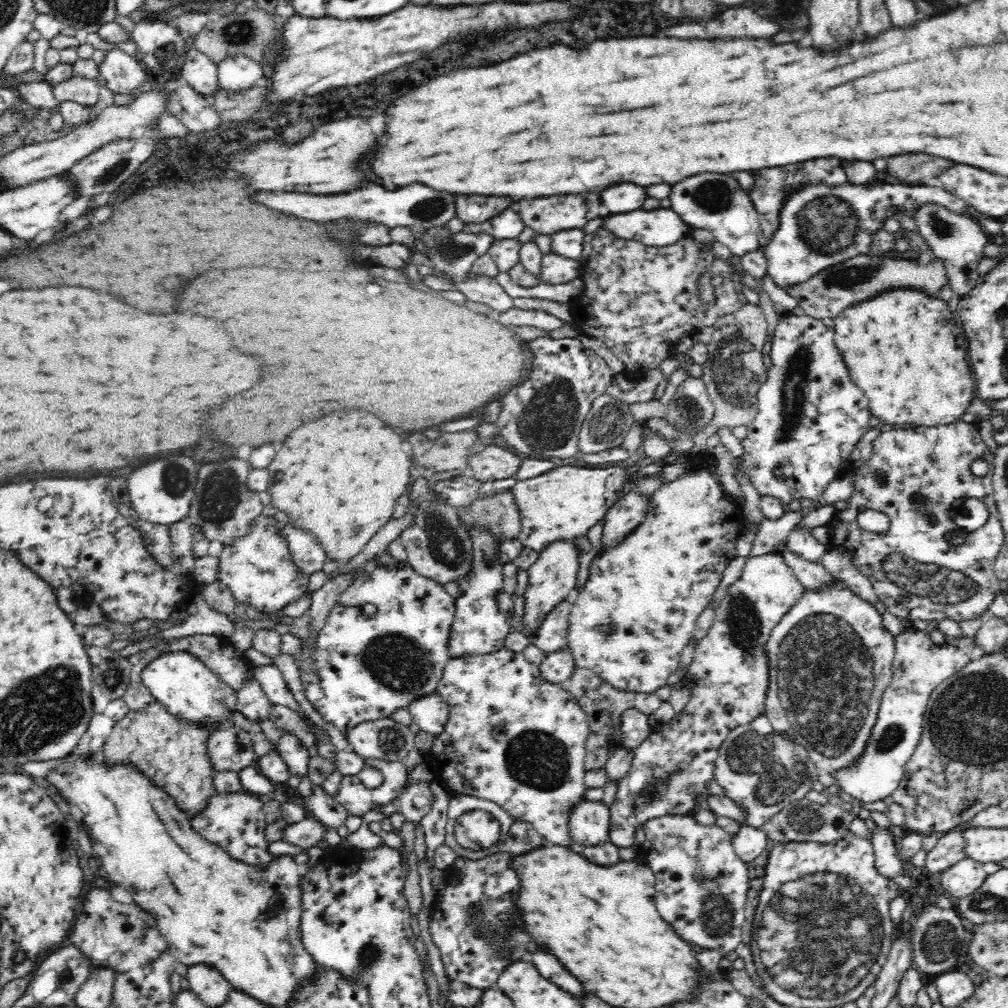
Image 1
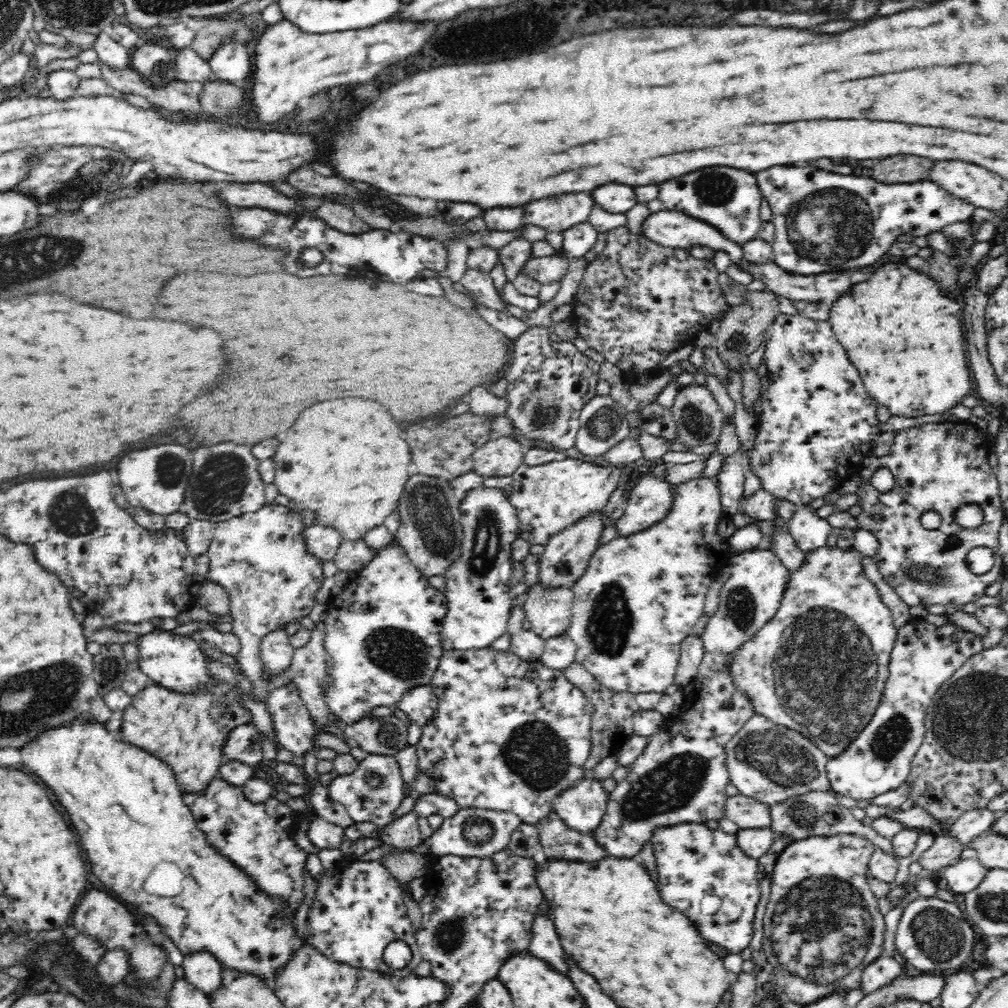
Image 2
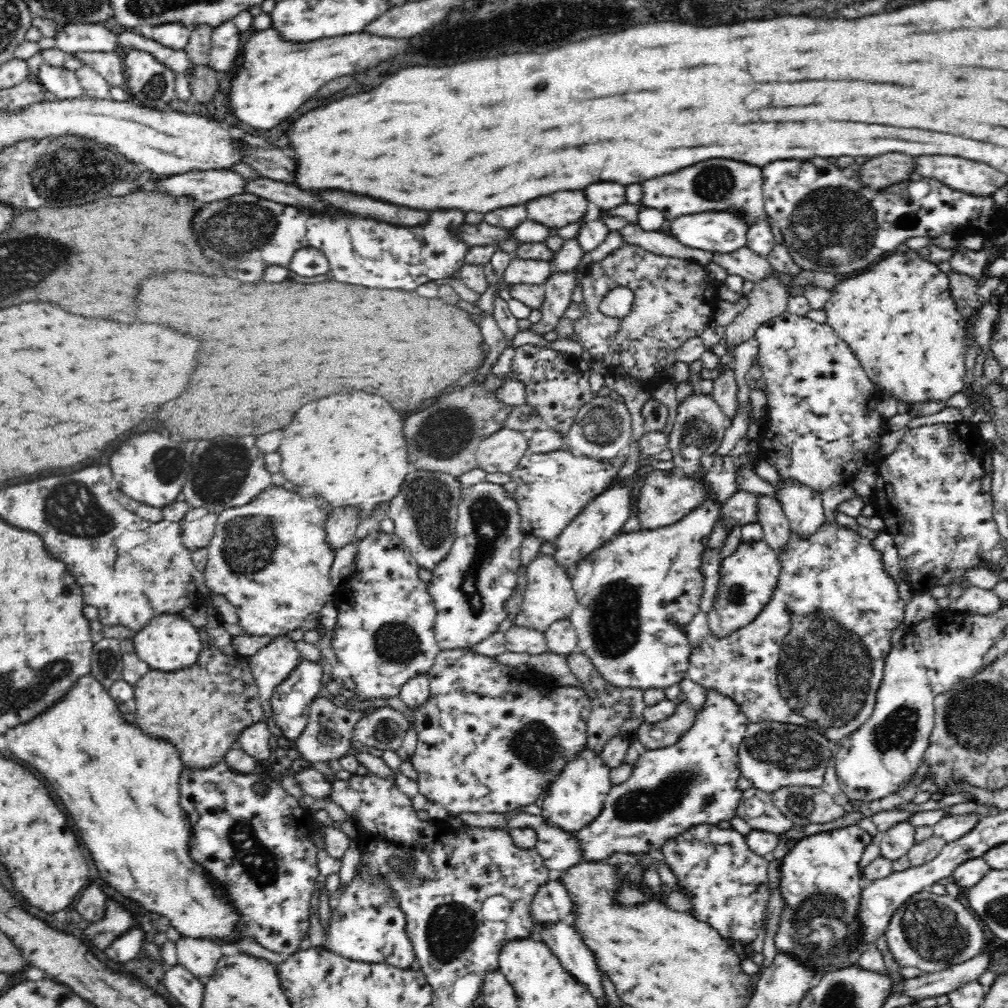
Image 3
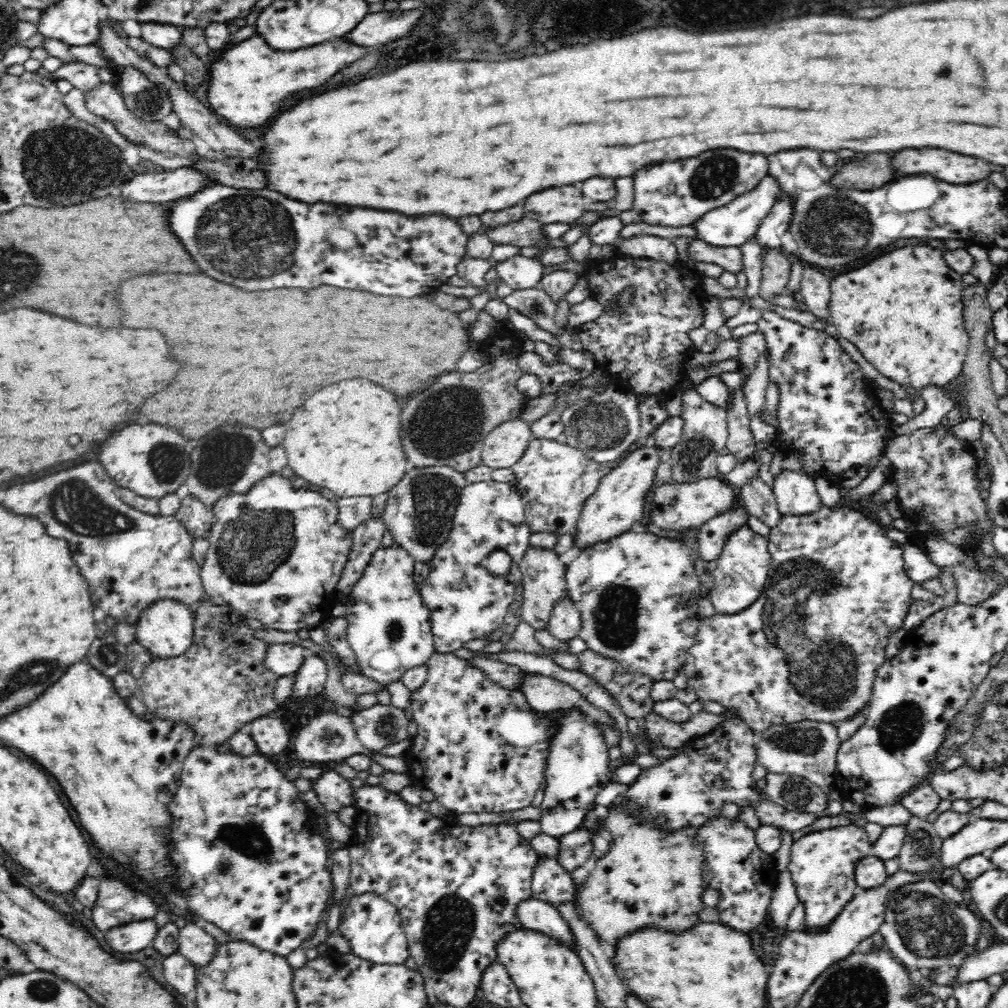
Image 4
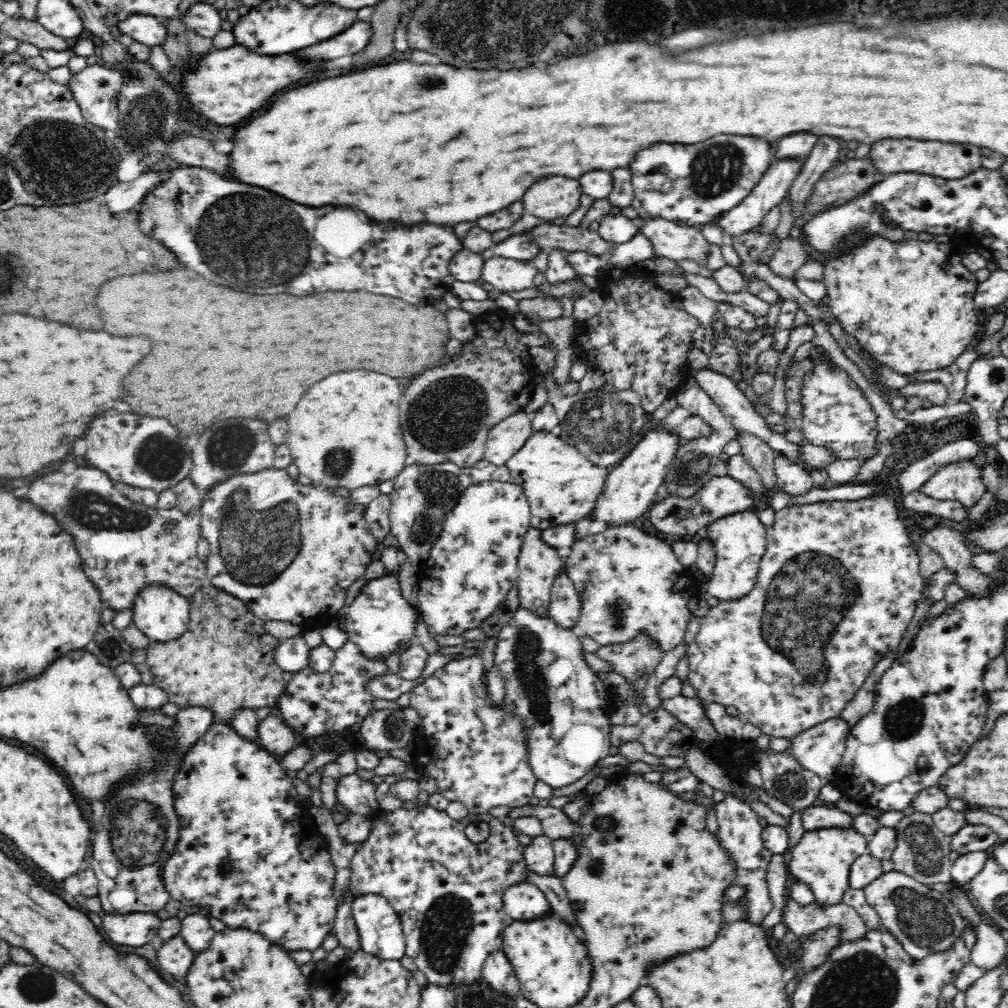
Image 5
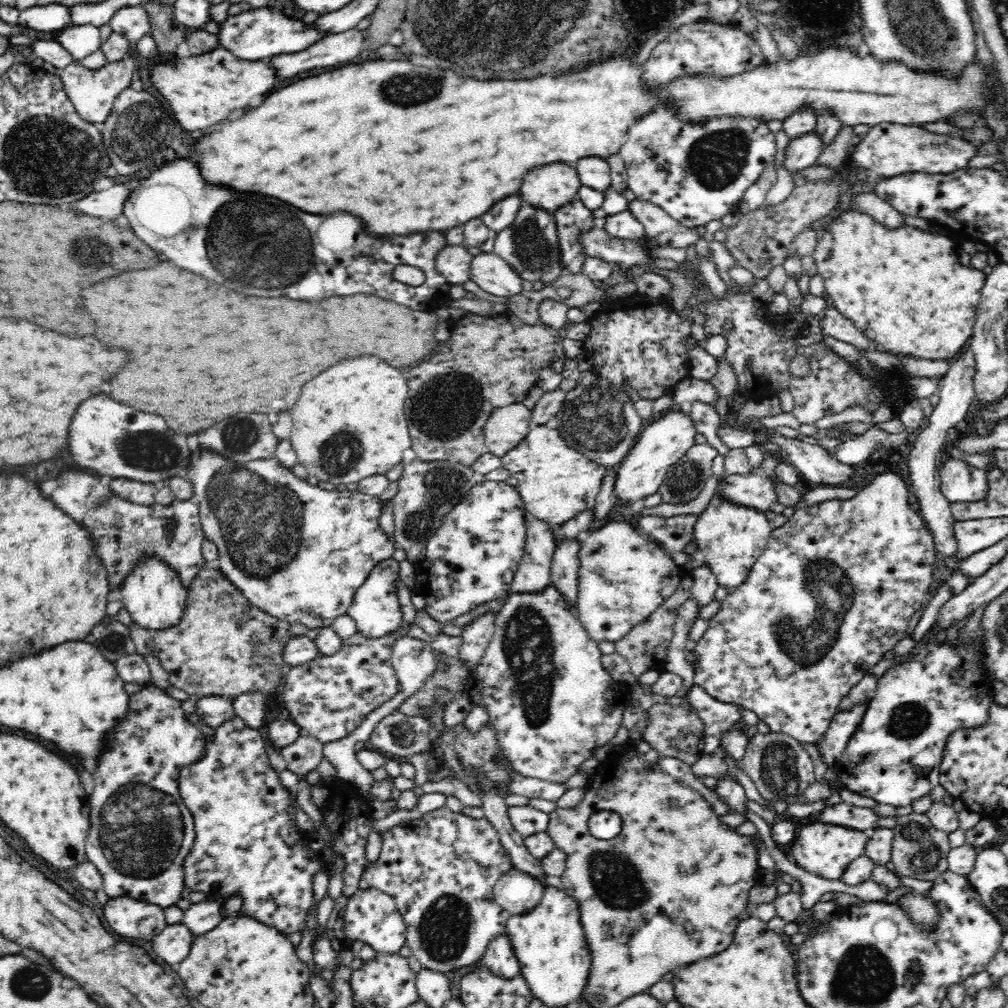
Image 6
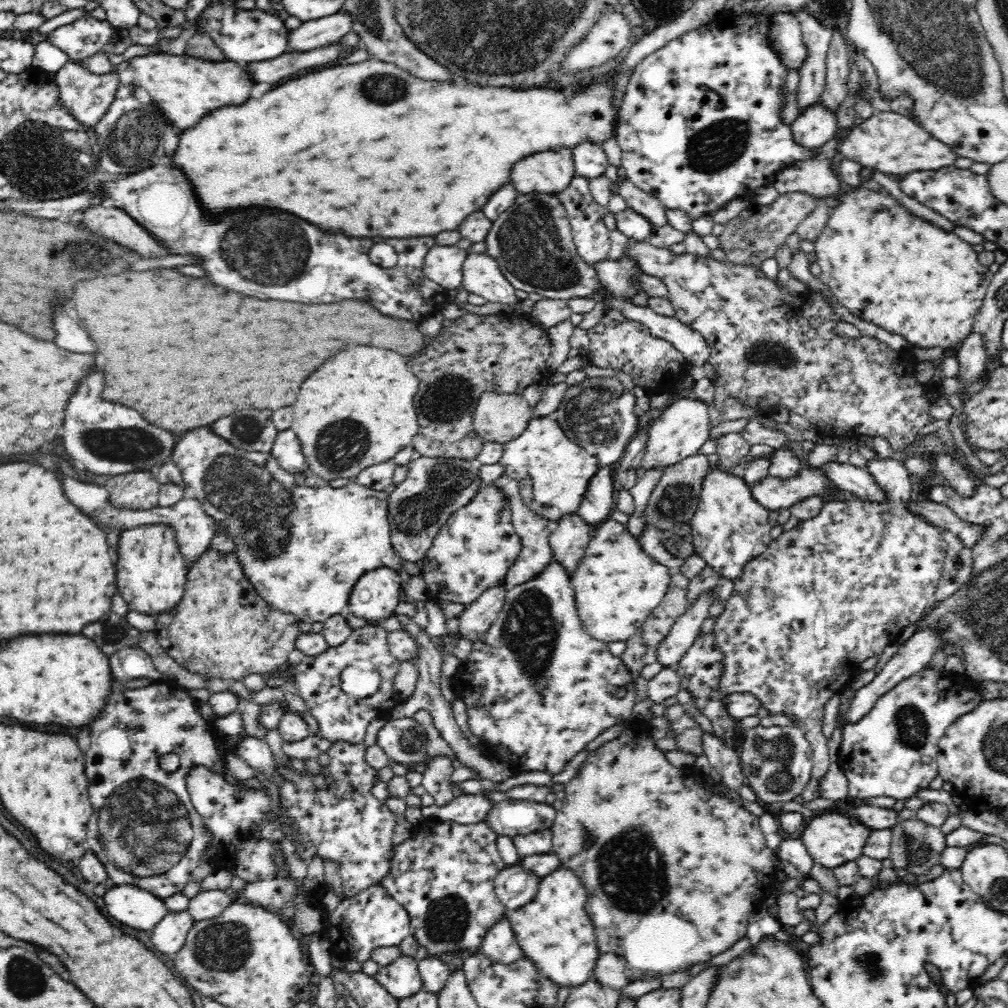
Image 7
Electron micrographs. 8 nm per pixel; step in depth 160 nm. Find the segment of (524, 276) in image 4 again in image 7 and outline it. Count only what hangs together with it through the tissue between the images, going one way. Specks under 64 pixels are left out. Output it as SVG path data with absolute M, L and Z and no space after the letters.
M470 252L465 259L461 284L464 289L482 296L487 302L518 304L517 288L506 280L495 258L486 253Z

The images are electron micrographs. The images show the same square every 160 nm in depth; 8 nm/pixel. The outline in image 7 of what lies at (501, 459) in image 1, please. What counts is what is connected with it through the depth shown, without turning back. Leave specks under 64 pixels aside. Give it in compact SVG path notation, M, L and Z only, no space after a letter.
M483 392L477 404L473 427L486 443L514 440L534 419L523 395Z

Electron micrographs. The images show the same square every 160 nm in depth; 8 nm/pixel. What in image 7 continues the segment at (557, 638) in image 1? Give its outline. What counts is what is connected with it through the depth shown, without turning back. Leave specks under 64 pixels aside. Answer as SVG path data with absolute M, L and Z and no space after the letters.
M502 475L493 482L494 486L501 488L505 492L505 496L509 500L512 509L512 522L516 529L516 534L521 538L523 549L517 556L514 564L508 569L506 588L512 588L529 580L535 579L553 560L553 552L549 545L549 536L552 532L554 525L550 520L540 517L528 505L524 504L522 495L520 494L519 484L510 476Z

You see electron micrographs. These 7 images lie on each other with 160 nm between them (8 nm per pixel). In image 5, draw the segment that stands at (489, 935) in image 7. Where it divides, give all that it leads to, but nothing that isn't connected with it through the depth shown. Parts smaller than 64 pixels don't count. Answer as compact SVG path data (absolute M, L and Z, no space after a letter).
M502 950L493 952L484 961L481 980L490 990L504 995L508 999L515 1000L521 994L514 969Z

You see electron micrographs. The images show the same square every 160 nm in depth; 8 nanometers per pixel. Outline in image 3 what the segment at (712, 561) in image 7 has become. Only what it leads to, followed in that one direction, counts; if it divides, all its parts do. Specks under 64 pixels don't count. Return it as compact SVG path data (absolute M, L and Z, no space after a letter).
M744 541L720 565L719 589L712 610L707 614L708 627L717 640L724 640L734 632L752 624L767 607L777 587L781 571L779 554L762 541Z

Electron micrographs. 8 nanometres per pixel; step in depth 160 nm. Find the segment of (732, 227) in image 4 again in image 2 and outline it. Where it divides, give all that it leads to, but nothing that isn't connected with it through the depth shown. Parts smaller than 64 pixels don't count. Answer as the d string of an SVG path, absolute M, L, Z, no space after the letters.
M662 210L662 212L650 214L650 216L642 222L640 234L663 247L692 249L693 246L701 245L702 247L712 248L712 250L715 251L724 250L724 252L728 252L730 255L732 265L737 266L739 270L744 270L744 267L742 267L742 247L740 247L740 245L728 239L724 239L724 237L720 235L720 231L718 231L714 225L702 222L702 220L698 220L682 212Z

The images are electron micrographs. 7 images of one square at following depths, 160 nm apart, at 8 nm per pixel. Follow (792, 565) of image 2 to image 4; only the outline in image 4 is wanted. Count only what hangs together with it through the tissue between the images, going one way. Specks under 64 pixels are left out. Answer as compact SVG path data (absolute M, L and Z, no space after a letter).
M754 479L737 490L739 502L750 516L755 516L768 527L773 529L781 519L781 512L777 507L777 500L772 492L771 486L762 479Z

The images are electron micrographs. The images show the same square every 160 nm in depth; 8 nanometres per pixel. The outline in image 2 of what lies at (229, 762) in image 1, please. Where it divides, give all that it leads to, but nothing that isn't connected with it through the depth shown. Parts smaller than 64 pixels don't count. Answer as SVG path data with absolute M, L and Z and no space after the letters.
M240 724L226 736L223 758L228 761L242 762L250 767L263 759L261 732L248 724Z

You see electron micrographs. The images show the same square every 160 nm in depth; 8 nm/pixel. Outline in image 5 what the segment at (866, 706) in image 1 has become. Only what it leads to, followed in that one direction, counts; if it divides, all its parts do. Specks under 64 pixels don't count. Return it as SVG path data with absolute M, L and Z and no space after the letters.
M890 490L877 495L870 493L858 500L790 504L774 514L774 524L766 528L767 547L759 562L759 573L754 588L738 600L720 601L717 606L710 608L704 617L700 617L700 630L694 644L687 648L686 653L688 682L703 702L718 703L725 707L734 706L739 712L739 718L756 726L763 734L770 737L792 738L798 732L812 728L824 720L838 718L858 690L864 686L876 664L898 648L902 635L912 622L918 603L922 601L924 578L920 575L918 549L908 537L910 528L904 524L904 519L898 516L898 508L890 497Z

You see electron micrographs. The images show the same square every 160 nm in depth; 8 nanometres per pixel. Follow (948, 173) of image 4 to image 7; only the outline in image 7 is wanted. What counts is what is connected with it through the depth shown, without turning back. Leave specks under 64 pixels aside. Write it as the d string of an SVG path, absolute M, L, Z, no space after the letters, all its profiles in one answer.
M878 112L850 130L841 140L839 157L852 160L861 167L869 167L885 175L903 175L916 171L934 171L954 166L956 152L948 144L934 140L916 122L896 112Z

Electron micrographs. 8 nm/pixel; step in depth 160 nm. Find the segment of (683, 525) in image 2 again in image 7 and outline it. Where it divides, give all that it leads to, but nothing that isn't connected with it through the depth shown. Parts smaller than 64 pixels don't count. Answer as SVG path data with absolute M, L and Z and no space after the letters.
M610 518L599 523L594 527L584 556L570 580L583 631L606 644L628 640L660 604L672 572L644 552L627 525Z

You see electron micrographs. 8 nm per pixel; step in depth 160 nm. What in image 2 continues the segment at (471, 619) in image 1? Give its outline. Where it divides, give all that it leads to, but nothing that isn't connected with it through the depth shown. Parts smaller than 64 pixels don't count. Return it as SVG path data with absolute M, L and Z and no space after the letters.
M484 486L469 490L462 496L459 504L460 522L463 527L461 555L445 572L446 588L444 596L448 601L448 614L442 629L444 651L480 651L492 648L492 644L507 634L507 623L511 616L512 598L508 591L508 580L512 574L512 542L518 538L518 517L516 509L508 501L503 489Z

